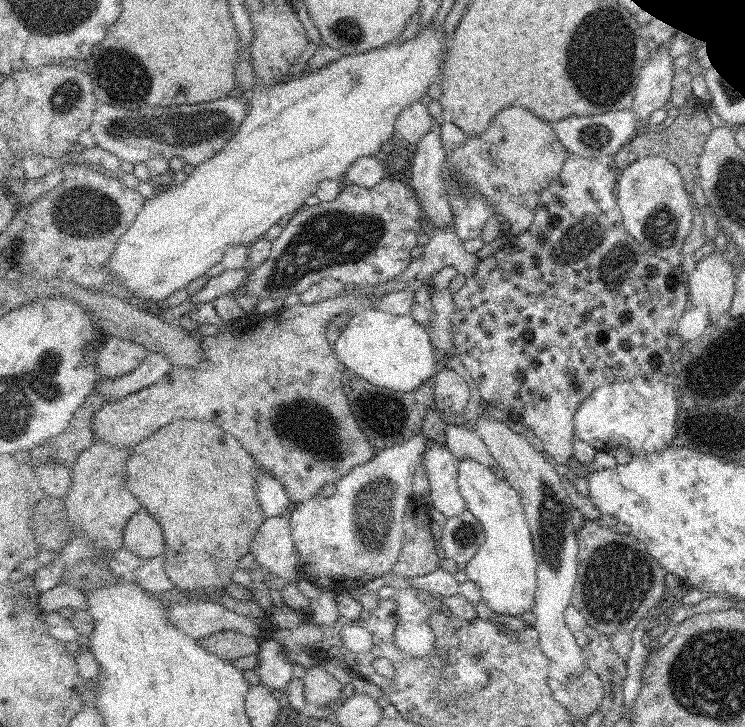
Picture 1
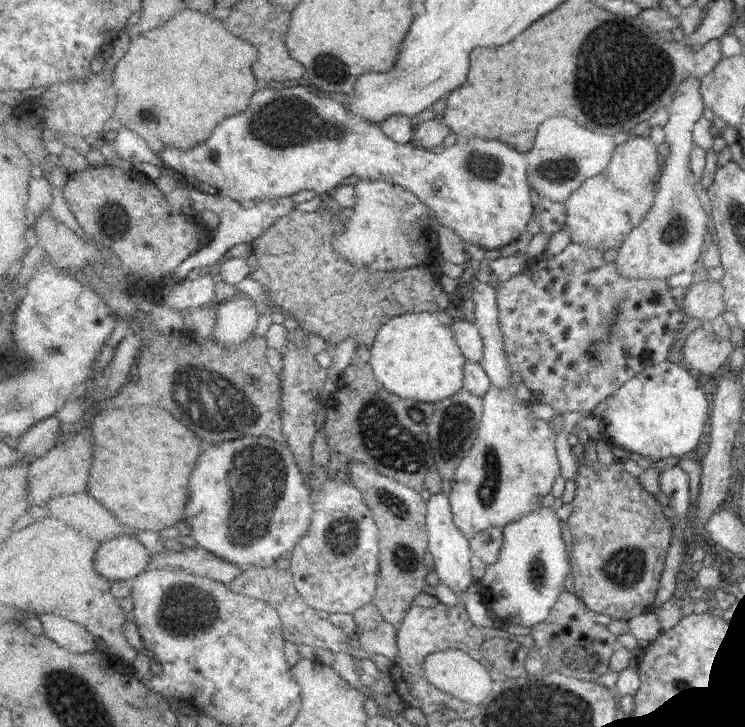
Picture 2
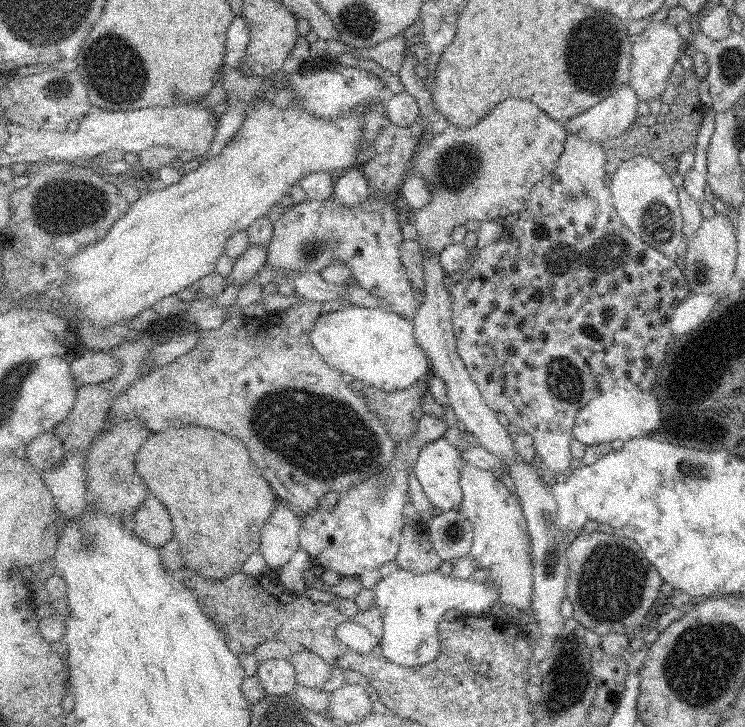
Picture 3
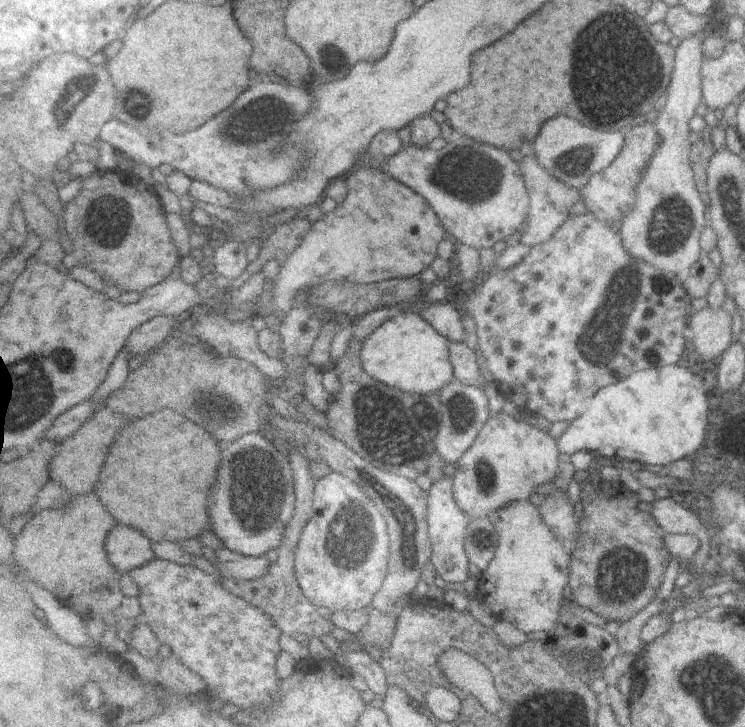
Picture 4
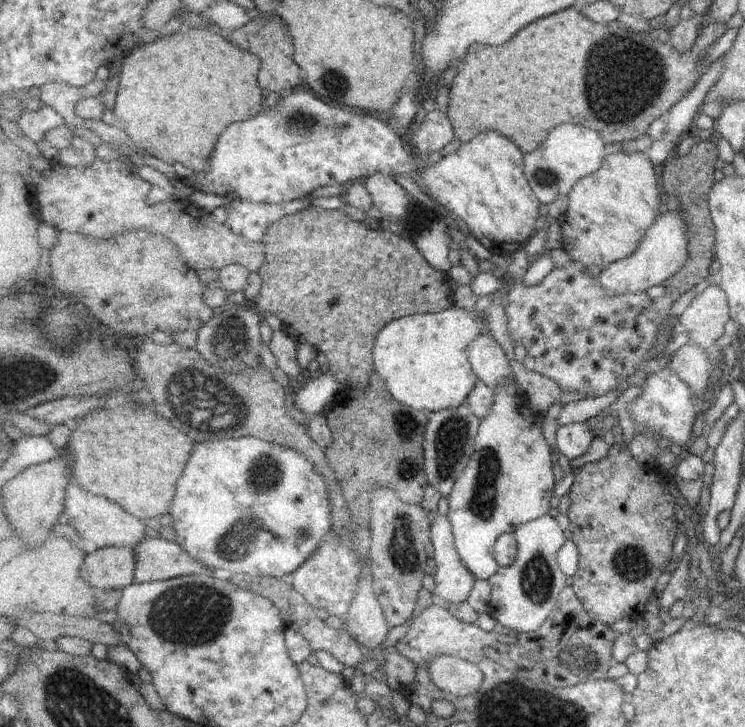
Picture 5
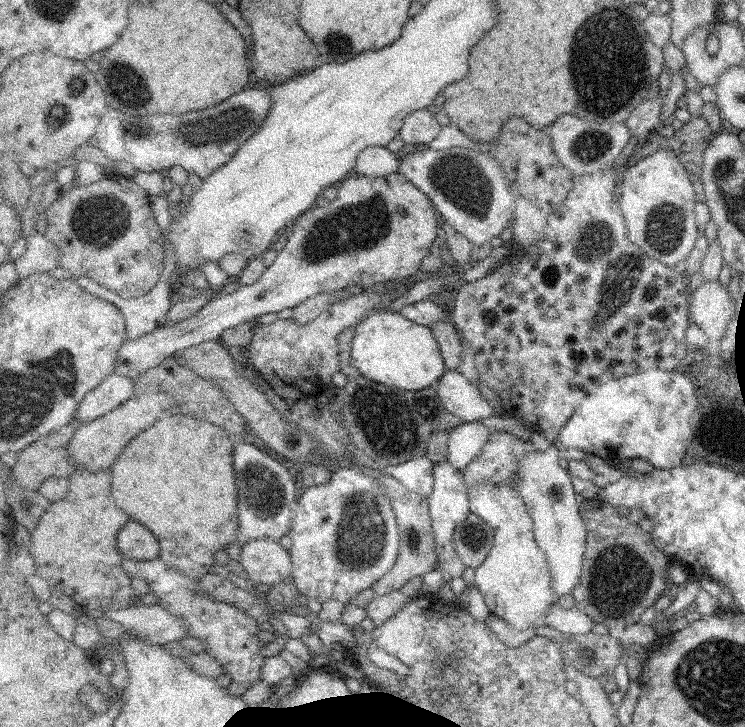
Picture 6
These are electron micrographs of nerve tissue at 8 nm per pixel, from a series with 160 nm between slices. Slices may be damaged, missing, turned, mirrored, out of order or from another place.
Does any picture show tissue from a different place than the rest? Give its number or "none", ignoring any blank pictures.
none

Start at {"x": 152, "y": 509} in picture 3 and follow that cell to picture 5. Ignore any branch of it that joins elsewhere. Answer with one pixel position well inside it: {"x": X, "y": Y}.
{"x": 110, "y": 569}

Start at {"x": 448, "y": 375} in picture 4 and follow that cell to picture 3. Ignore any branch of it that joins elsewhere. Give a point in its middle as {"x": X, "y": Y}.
{"x": 380, "y": 347}

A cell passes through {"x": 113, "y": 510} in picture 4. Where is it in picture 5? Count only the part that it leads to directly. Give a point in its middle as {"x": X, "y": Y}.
{"x": 134, "y": 456}

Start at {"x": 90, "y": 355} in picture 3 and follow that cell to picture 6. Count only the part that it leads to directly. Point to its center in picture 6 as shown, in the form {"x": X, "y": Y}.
{"x": 379, "y": 232}

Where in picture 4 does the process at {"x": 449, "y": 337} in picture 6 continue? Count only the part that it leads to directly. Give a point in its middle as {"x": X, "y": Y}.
{"x": 465, "y": 368}

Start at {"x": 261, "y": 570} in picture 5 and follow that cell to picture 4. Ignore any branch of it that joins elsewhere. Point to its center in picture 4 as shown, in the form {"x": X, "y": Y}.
{"x": 253, "y": 505}

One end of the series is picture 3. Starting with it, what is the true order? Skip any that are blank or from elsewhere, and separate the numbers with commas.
3, 1, 6, 4, 2, 5

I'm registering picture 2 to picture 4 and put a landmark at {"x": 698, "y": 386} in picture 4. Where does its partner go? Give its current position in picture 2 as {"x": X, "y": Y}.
{"x": 698, "y": 386}

